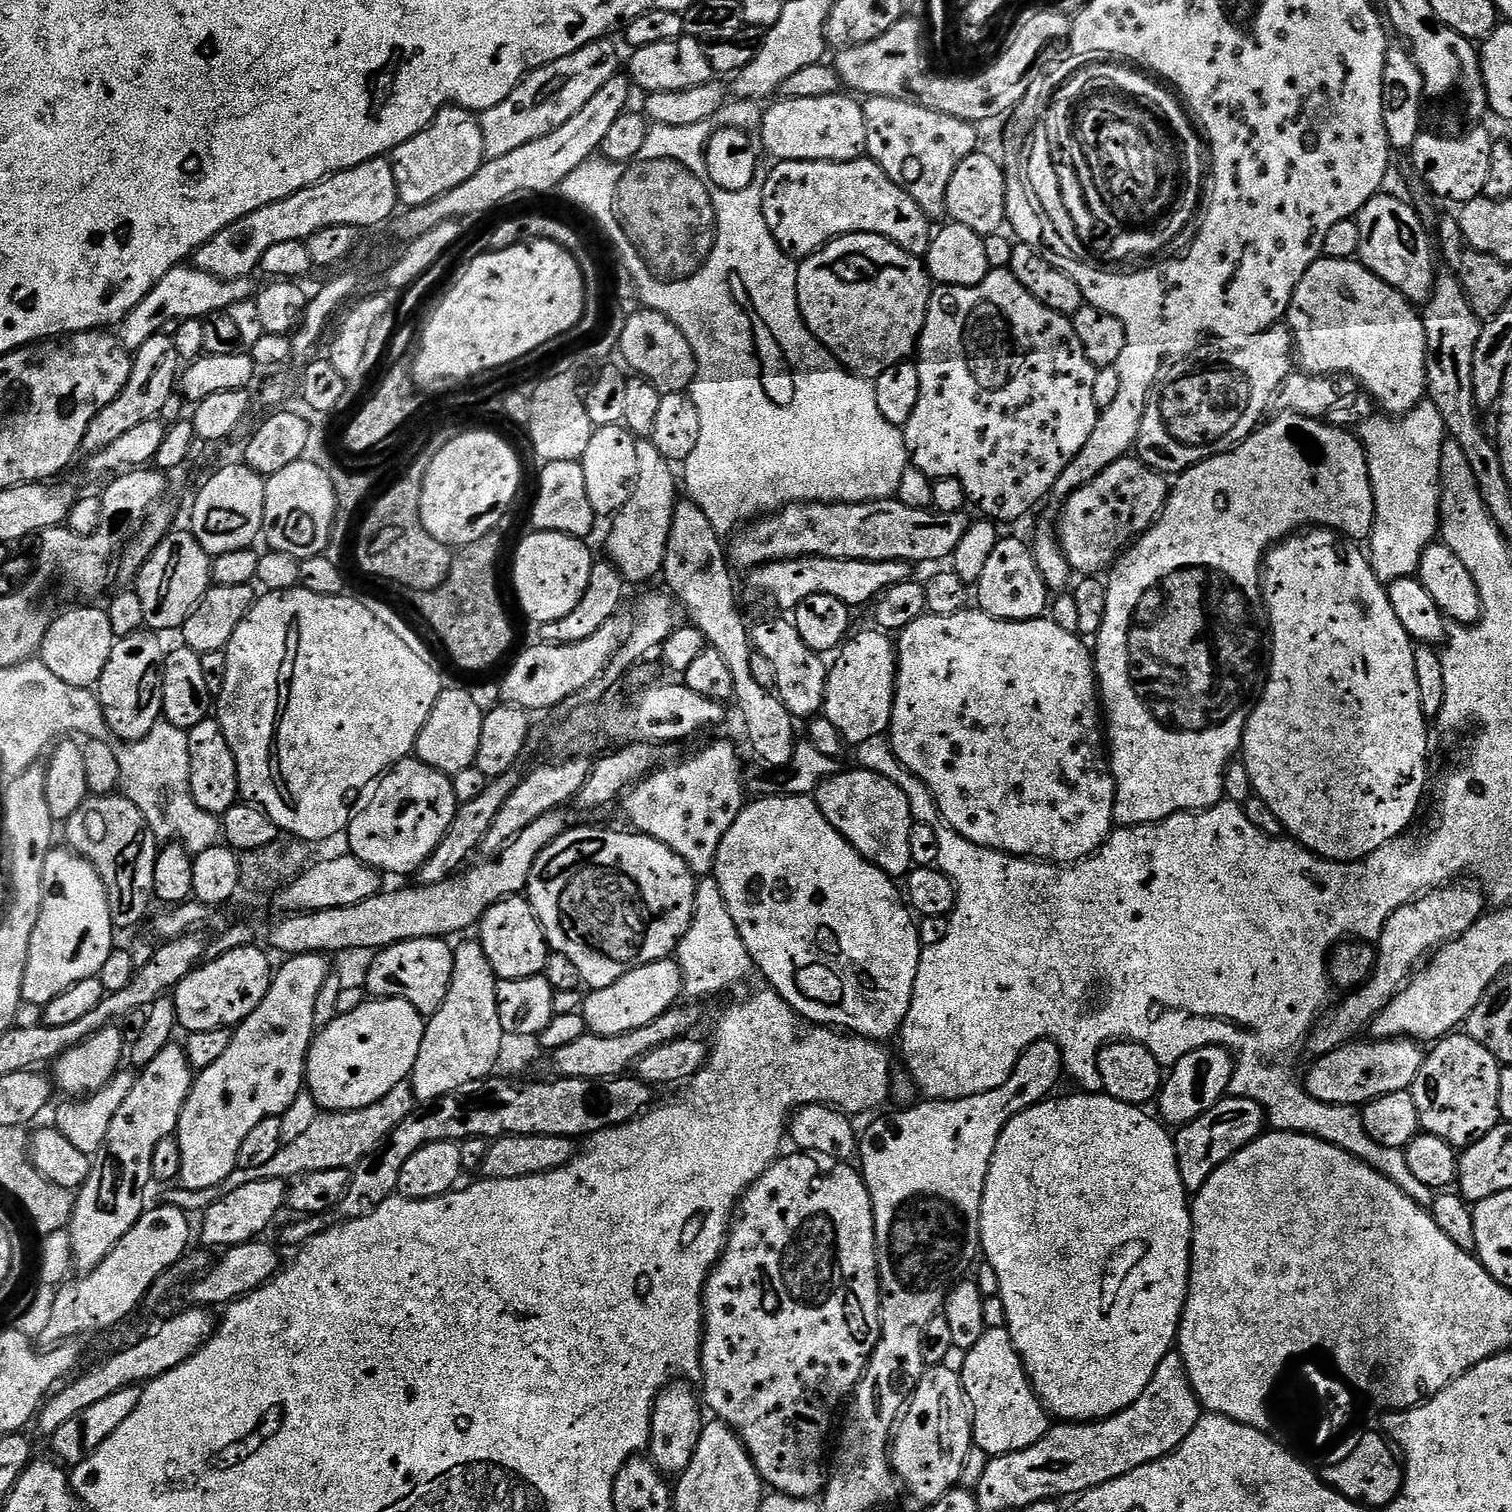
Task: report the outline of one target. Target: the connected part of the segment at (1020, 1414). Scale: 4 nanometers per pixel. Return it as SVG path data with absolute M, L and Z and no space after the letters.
M1007 1328L986 1329L982 1338L974 1342L972 1349L963 1353L962 1359L964 1365L959 1365L958 1371L960 1381L964 1384L964 1395L967 1396L971 1409L972 1438L975 1447L981 1448L991 1458L1026 1450L1026 1446L1034 1446L1034 1442L1043 1438L1050 1427L1050 1416L1036 1391L1032 1389L1032 1381L1028 1379L1018 1350L1014 1350L1014 1342Z

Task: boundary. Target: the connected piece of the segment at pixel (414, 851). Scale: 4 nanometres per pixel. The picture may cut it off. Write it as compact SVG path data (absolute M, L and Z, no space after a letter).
M409 758L399 760L393 768L389 768L382 781L375 785L375 790L368 808L360 808L351 819L346 833L348 844L352 847L349 848L351 855L384 874L393 872L396 876L404 876L407 872L419 873L420 867L428 861L430 854L434 854L438 842L442 842L446 830L450 830L450 822L454 822L456 817L458 805L451 779L443 772L426 766L421 760Z

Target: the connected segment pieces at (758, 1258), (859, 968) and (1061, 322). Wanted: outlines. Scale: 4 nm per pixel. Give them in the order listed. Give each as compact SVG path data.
M793 1151L793 1156L781 1155L740 1197L732 1214L728 1242L708 1281L704 1283L704 1341L700 1347L700 1375L704 1380L702 1400L715 1419L730 1425L744 1446L758 1474L773 1493L810 1500L823 1493L826 1483L824 1447L832 1432L836 1411L855 1393L866 1366L880 1341L880 1271L876 1268L876 1231L872 1199L863 1175L851 1163L835 1160L817 1152Z
M762 796L745 803L744 809L734 818L734 826L726 830L722 842L718 846L714 879L720 884L720 896L726 902L728 919L734 922L736 935L742 938L748 956L753 965L769 980L771 991L781 996L788 1007L797 1016L816 1026L839 1026L849 1033L865 1040L885 1042L897 1035L900 1027L904 1025L906 1014L912 1005L914 982L918 974L918 962L922 945L920 942L920 929L913 913L907 903L902 899L902 892L896 889L897 881L887 876L878 866L874 866L822 814L812 796Z
M994 268L989 271L988 277L982 282L978 282L969 288L962 286L936 286L928 296L928 309L926 310L926 322L920 331L920 342L916 345L914 353L914 363L918 370L918 402L914 406L914 414L910 414L910 418L902 426L904 433L904 445L908 451L908 458L911 467L922 470L922 474L926 474L932 480L941 480L942 478L954 478L958 482L962 482L964 493L968 495L968 504L976 507L981 517L987 518L993 522L1001 522L1000 520L1020 520L1040 499L1051 493L1053 486L1056 485L1056 479L1062 474L1062 470L1066 470L1066 466L1070 466L1072 459L1082 450L1082 446L1086 446L1086 438L1090 438L1090 434L1094 430L1098 419L1098 409L1094 402L1094 378L1097 372L1095 366L1086 358L1086 354L1082 350L1082 346L1076 341L1074 334L1074 326L1069 317L1058 314L1054 310L1050 310L1046 306L1042 306L1042 302L1038 302L1038 298L1034 298L1024 289L1018 282L1018 278L1014 278L1014 274L1008 268Z

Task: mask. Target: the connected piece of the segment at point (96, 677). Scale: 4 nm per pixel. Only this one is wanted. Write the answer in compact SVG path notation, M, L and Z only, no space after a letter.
M103 607L72 608L49 623L40 643L38 659L46 666L46 670L62 678L62 682L70 682L70 686L79 688L95 689L102 678L102 670L106 670L106 662L110 662L116 641L110 618Z

